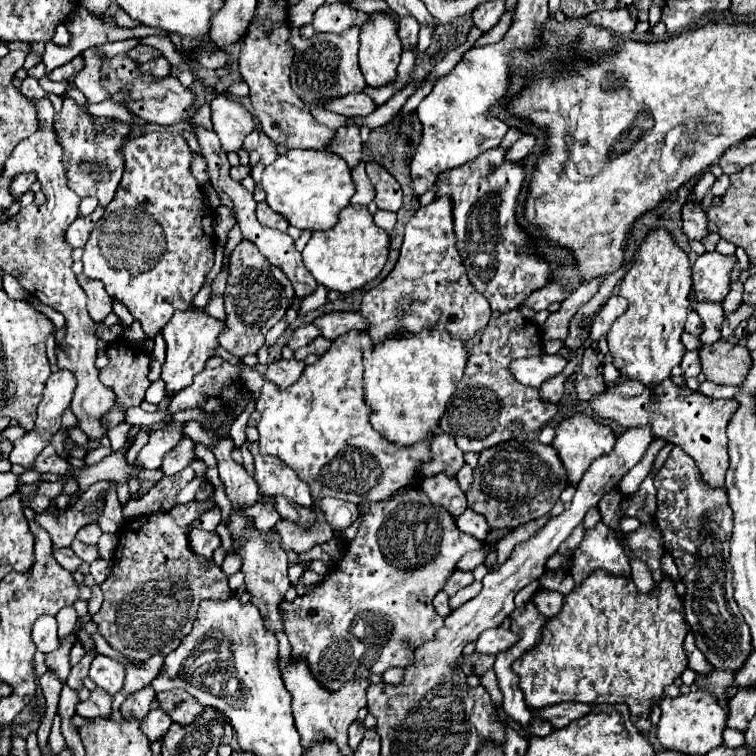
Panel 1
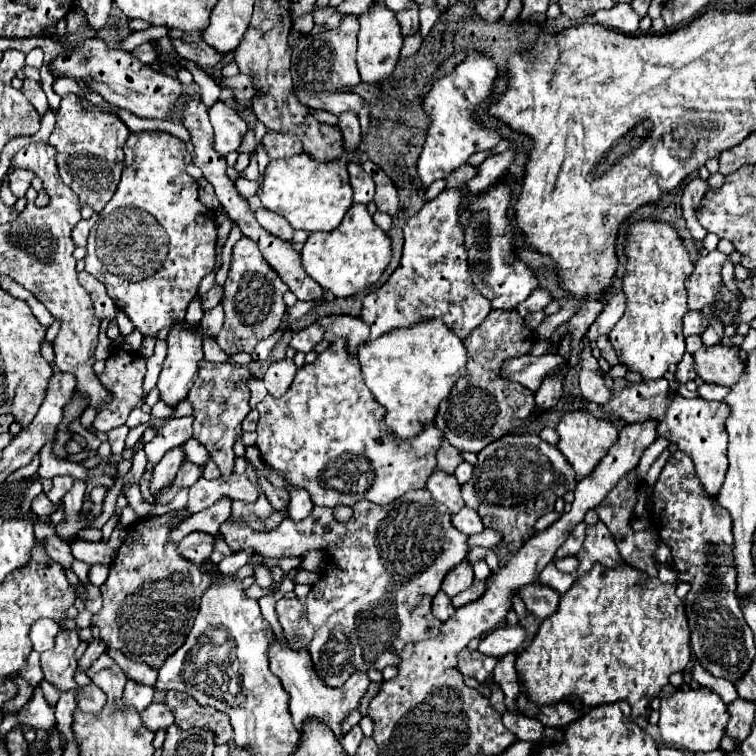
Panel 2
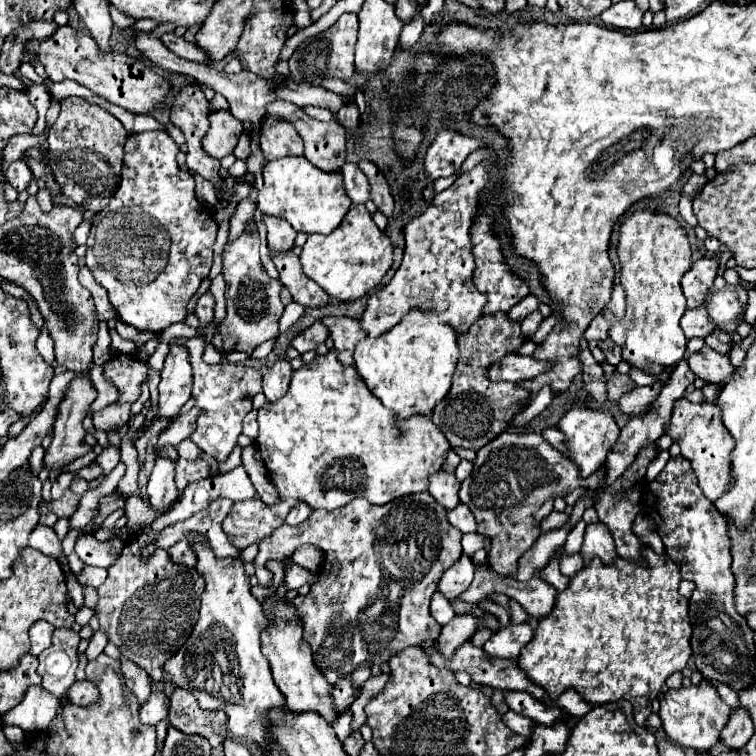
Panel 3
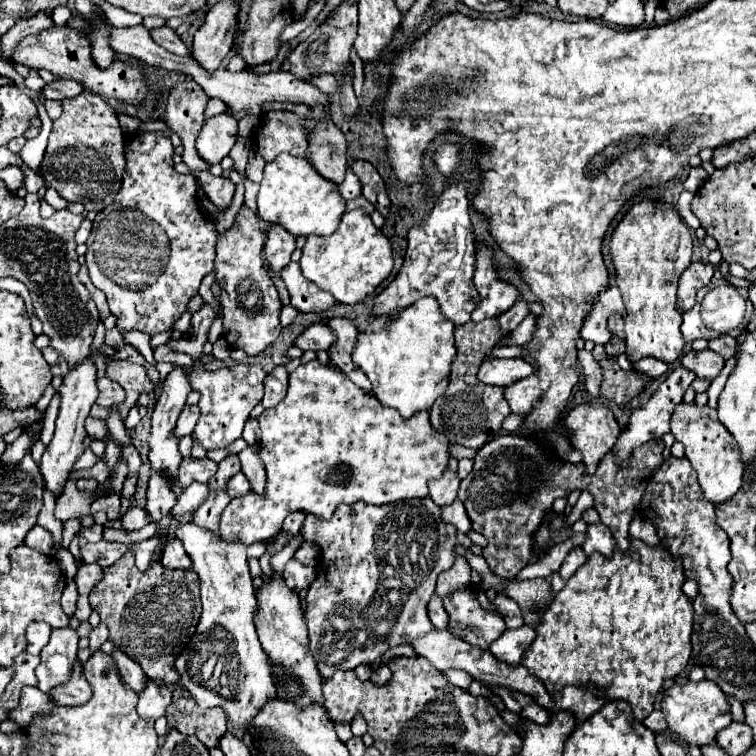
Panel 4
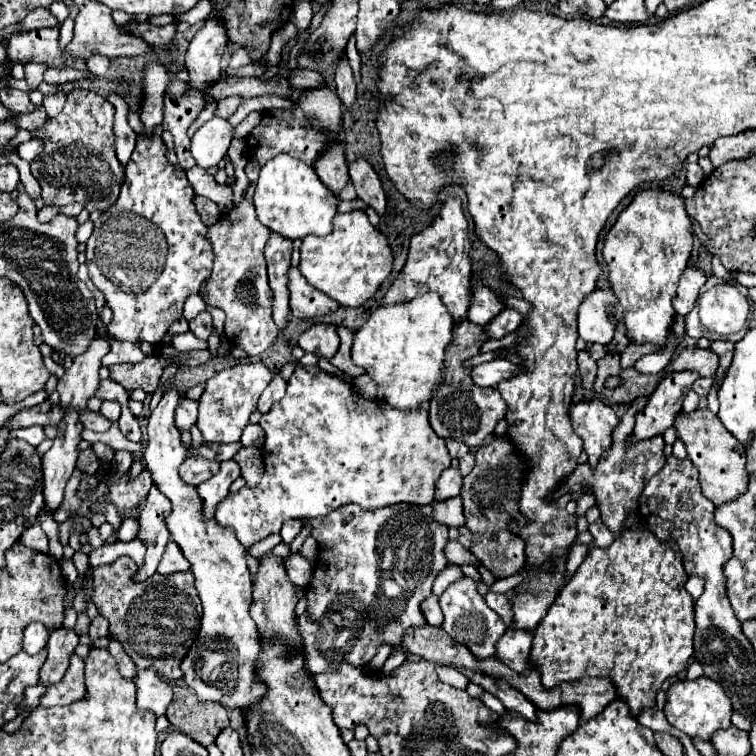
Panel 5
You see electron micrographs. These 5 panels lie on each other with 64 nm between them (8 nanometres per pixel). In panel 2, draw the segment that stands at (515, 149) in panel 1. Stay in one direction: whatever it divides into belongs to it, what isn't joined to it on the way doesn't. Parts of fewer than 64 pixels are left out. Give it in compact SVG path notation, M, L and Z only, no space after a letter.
M516 150L488 156L478 174L464 188L446 188L430 200L404 226L404 252L400 266L388 282L364 298L362 320L370 326L370 340L388 334L394 328L408 328L418 320L440 318L458 338L466 338L488 316L490 300L486 300L470 280L468 252L464 248L464 228L460 228L460 208L468 206L470 196L484 192L510 166Z

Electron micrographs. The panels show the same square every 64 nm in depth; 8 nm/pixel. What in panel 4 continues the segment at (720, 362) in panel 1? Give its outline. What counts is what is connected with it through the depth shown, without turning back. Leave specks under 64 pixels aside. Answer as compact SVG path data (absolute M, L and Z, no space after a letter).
M700 350L700 352L684 352L680 358L680 364L688 370L692 370L698 378L706 378L706 380L714 380L718 376L718 372L724 368L724 358L718 356L712 350Z

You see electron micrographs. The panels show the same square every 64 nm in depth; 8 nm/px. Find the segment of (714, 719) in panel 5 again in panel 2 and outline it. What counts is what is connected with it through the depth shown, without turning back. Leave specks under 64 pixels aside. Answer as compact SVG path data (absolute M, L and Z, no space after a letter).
M710 688L698 690L676 690L674 694L666 694L660 700L660 734L664 742L672 748L686 750L686 752L712 752L720 746L724 736L724 726L728 722L728 710L722 698L712 692Z

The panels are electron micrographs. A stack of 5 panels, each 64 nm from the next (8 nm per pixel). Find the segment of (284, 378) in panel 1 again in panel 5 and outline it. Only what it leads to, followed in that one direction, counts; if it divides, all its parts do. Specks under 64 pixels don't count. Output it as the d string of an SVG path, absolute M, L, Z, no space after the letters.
M274 374L272 382L266 386L266 390L262 392L262 396L258 400L258 412L266 414L272 408L272 404L284 396L284 392L286 392L286 382L282 380L280 374Z

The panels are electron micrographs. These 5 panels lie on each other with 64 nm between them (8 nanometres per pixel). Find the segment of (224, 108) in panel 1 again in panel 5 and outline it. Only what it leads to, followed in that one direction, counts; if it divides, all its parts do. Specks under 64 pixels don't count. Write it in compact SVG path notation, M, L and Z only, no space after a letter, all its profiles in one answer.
M212 118L202 128L196 130L192 138L192 158L198 166L210 168L218 166L218 162L224 158L232 142L232 126L224 118Z

